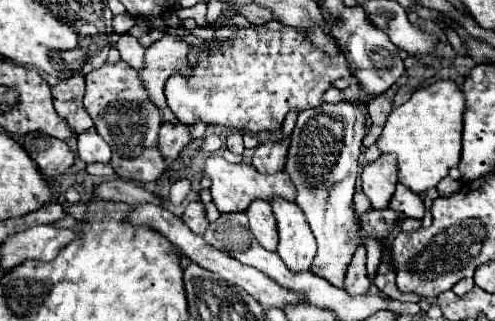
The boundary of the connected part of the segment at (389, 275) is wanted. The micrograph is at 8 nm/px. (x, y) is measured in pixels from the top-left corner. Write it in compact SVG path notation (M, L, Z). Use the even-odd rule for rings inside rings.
M383 253L383 261L377 269L377 275L375 275L375 285L381 289L381 293L389 295L391 299L401 299L401 301L413 301L417 303L421 297L415 295L415 293L401 293L395 285L395 271L391 267L391 259L387 253Z

